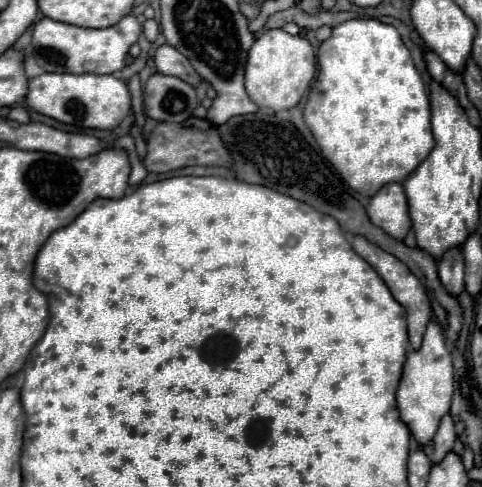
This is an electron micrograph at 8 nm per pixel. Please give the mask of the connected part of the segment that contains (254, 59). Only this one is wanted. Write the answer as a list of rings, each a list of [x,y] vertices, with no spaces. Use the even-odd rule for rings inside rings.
[[[270,29],[256,39],[256,43],[248,53],[246,93],[262,109],[270,109],[274,113],[286,111],[298,105],[314,75],[316,75],[316,55],[312,43],[306,37],[288,35],[282,29]]]

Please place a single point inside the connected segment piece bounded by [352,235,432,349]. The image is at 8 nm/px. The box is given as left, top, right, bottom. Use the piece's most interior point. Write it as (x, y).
(407, 290)

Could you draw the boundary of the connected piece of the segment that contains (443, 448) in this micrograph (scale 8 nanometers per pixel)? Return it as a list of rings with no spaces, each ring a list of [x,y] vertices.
[[[444,415],[436,437],[434,437],[432,443],[426,445],[422,451],[428,455],[428,459],[430,459],[432,465],[438,465],[438,463],[452,451],[454,441],[456,441],[456,433],[454,433],[452,417],[450,417],[450,415]]]

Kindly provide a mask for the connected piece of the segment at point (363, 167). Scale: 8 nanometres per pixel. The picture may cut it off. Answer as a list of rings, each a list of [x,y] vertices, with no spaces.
[[[350,19],[350,21],[344,21],[338,27],[334,27],[332,29],[332,37],[326,39],[320,45],[320,49],[318,49],[318,63],[320,63],[320,73],[318,73],[318,79],[313,84],[310,97],[306,101],[304,121],[306,121],[308,129],[312,131],[316,143],[320,145],[322,155],[332,163],[332,167],[340,173],[340,177],[348,183],[348,187],[352,187],[354,191],[358,191],[364,197],[374,197],[388,183],[404,183],[406,177],[408,177],[408,173],[414,173],[416,171],[416,165],[420,165],[420,161],[424,161],[424,157],[428,157],[430,151],[434,148],[435,141],[432,135],[432,129],[428,125],[428,121],[430,121],[430,99],[428,99],[424,81],[422,81],[418,69],[414,67],[414,61],[410,57],[410,51],[402,43],[398,31],[392,25],[384,25],[384,23],[376,21],[376,19]]]

